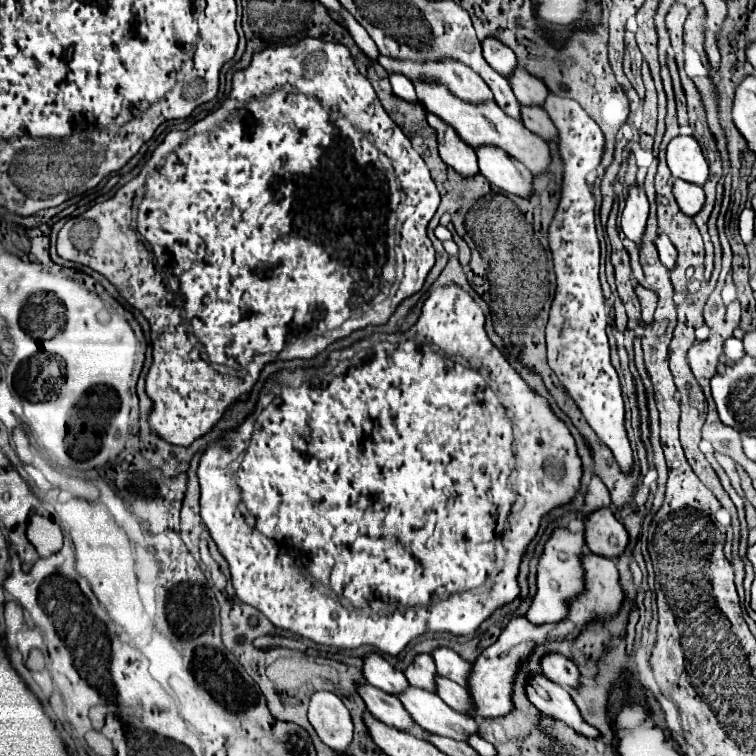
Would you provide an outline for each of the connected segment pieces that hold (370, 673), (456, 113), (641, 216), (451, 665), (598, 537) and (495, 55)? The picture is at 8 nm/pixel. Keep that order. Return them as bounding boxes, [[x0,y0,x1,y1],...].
[[362,654,410,696],[414,82,552,176],[620,188,650,246],[432,648,472,688],[584,508,628,560],[482,38,518,78]]

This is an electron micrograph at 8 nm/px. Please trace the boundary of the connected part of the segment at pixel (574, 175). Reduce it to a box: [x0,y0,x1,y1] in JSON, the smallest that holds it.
[544,94,634,476]

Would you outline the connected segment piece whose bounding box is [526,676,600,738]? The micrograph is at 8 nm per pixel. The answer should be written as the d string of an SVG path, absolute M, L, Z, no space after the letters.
M534 676L528 684L528 698L532 698L532 704L540 708L546 716L554 720L564 720L574 732L584 734L586 738L598 738L600 732L584 722L580 710L576 708L570 692L566 688L560 688L558 684L552 684L544 676Z

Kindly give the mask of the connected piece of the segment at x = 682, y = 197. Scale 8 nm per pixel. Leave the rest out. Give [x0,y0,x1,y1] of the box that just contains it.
[674,180,706,216]

